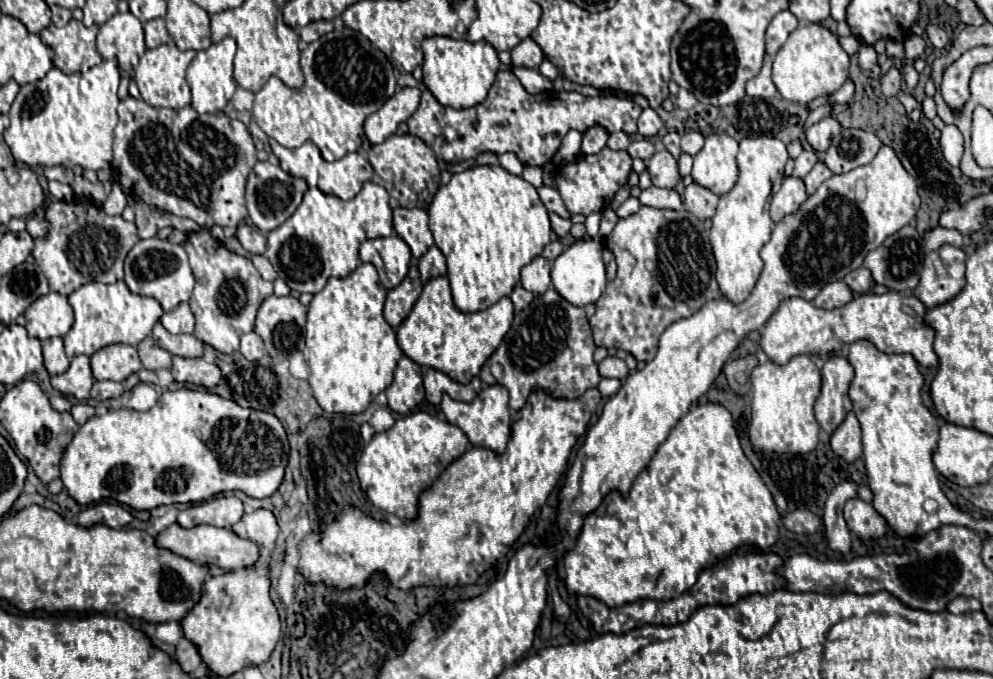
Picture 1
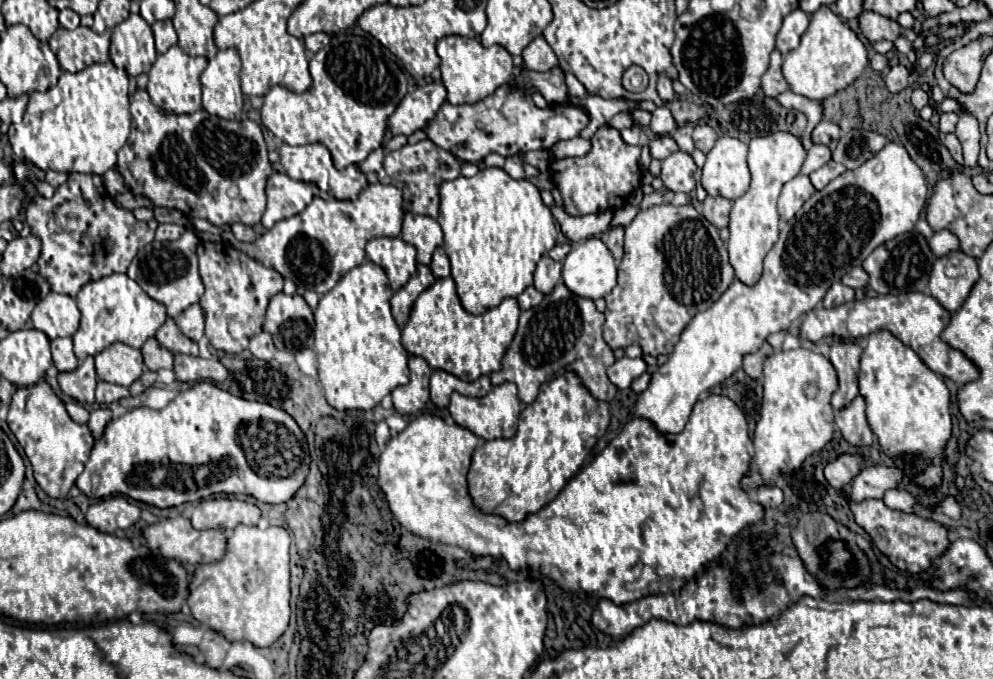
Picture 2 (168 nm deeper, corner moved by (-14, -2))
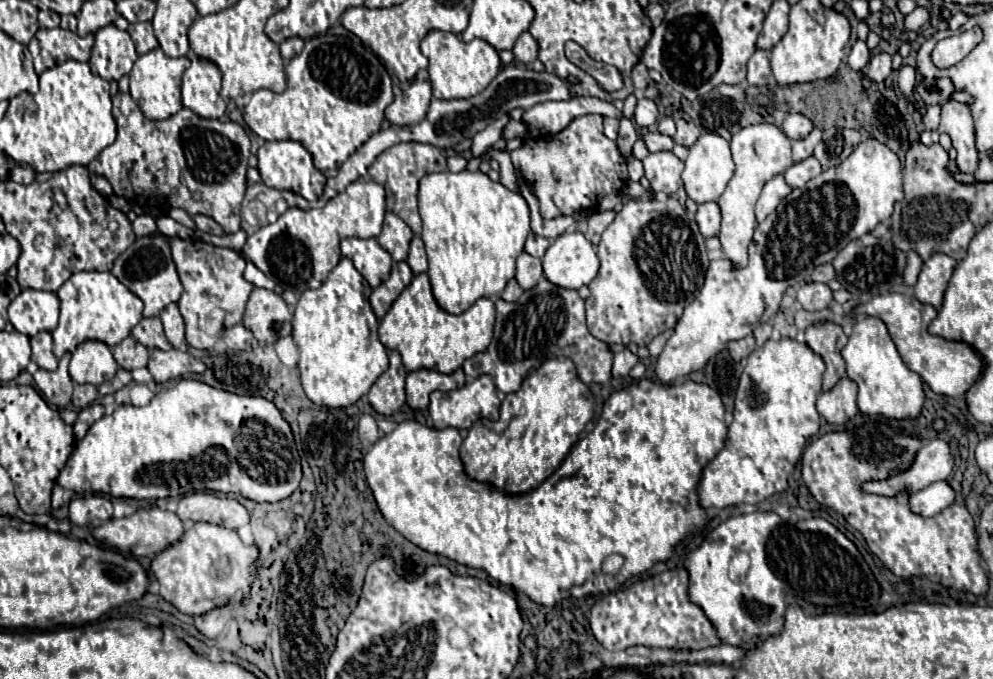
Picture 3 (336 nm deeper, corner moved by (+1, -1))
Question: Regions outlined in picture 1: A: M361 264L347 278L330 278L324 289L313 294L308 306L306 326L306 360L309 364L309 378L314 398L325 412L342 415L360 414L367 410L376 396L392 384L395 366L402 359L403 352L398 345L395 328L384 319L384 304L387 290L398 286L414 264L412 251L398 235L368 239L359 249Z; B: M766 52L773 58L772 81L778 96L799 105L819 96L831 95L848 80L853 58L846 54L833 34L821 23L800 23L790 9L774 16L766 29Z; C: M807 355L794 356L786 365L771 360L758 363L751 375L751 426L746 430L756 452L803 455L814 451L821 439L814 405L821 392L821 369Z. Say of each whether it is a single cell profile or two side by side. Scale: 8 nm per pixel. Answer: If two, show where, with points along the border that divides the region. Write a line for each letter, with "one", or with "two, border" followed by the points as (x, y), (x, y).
A: two, border (361, 263), (369, 262), (375, 267), (379, 281), (386, 290)
B: two, border (800, 23), (777, 50), (774, 58)
C: one

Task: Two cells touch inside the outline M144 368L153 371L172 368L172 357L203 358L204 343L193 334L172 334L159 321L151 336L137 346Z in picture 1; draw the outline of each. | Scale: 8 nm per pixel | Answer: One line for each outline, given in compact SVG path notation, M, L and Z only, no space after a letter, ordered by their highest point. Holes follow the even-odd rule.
M159 321L152 329L151 336L160 348L170 352L173 356L203 358L204 343L193 334L172 334Z
M152 336L144 338L137 346L138 355L144 368L153 371L172 368L170 352L160 348Z

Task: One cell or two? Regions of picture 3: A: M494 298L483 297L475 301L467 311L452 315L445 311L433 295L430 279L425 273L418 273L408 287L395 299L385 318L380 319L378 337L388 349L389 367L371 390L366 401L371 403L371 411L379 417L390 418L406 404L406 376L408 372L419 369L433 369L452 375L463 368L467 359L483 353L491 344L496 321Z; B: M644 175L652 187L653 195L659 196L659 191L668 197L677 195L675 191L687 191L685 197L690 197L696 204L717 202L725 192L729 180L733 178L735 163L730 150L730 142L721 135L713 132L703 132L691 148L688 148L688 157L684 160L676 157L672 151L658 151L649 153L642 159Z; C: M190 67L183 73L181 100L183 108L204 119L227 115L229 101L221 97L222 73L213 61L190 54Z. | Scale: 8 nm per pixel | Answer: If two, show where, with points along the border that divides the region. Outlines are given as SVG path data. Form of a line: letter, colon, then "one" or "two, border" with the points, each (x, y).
A: two, border (388, 350), (395, 350), (400, 355), (402, 365), (408, 371)
B: two, border (684, 160), (684, 168), (681, 174), (682, 189)
C: one

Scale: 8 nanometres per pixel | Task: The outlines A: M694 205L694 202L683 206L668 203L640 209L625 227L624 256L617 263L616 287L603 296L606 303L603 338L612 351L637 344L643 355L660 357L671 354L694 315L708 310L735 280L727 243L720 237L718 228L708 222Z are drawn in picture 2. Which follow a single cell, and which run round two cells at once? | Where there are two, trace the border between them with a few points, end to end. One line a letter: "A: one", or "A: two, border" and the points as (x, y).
A: one

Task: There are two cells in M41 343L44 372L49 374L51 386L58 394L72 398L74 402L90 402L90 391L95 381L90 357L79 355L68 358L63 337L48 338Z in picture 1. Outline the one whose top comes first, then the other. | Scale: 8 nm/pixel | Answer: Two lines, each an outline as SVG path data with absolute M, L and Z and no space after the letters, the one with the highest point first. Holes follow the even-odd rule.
M63 337L48 338L41 343L44 372L47 372L50 378L58 374L64 374L71 364L71 358L66 356Z
M79 355L72 358L68 370L64 374L51 377L50 381L58 394L72 398L74 402L90 402L90 391L95 381L90 357Z

